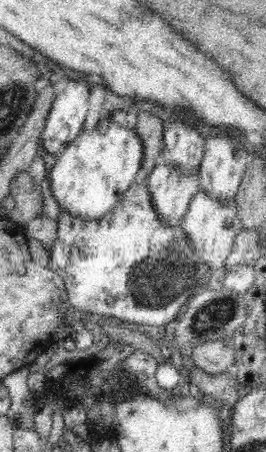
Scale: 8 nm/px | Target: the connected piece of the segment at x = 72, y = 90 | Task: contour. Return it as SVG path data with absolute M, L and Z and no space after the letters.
M83 78L68 81L66 89L58 92L42 131L41 147L48 155L59 155L81 132L90 109L89 97L90 85Z

